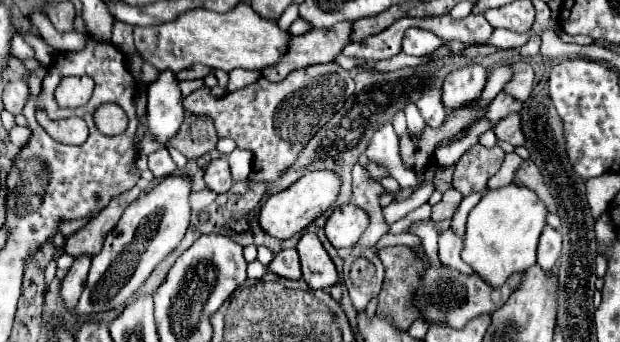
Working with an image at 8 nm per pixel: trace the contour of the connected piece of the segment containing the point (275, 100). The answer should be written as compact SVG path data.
M326 63L292 71L278 83L270 83L260 77L256 83L222 97L212 97L208 87L200 87L182 99L182 107L190 115L210 117L218 137L230 137L240 149L254 155L252 181L274 183L282 177L282 173L286 173L286 169L292 167L308 139L312 139L312 135L316 135L316 131L332 119L336 107L352 93L354 81L350 73L340 69L336 63Z

